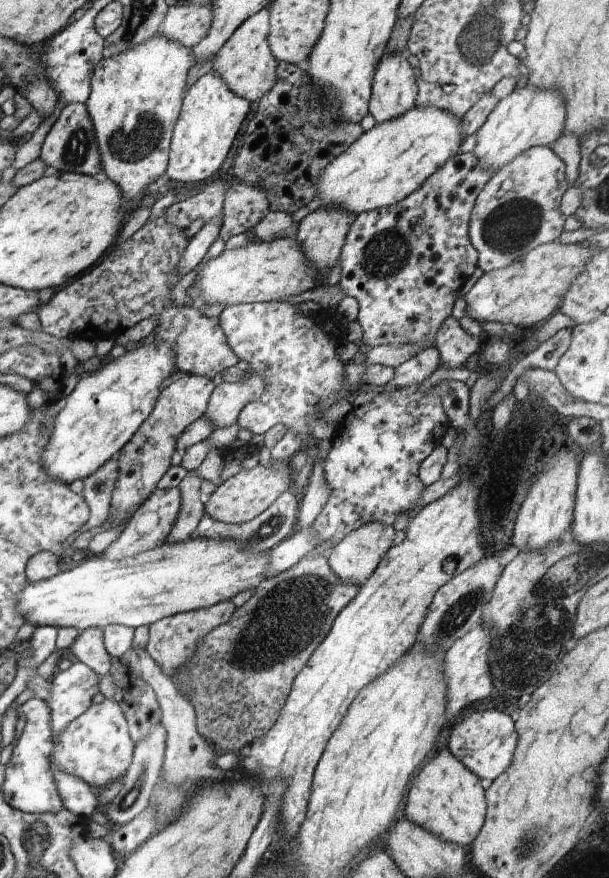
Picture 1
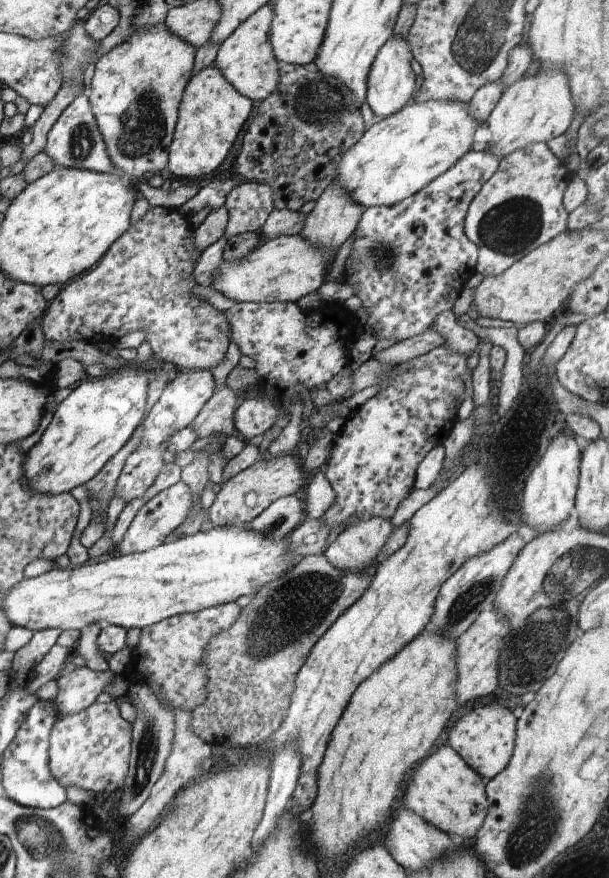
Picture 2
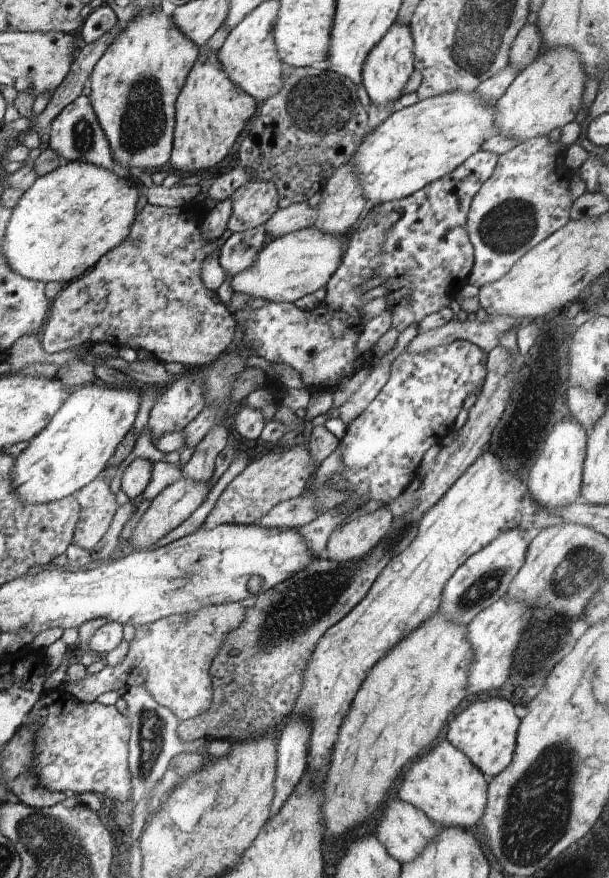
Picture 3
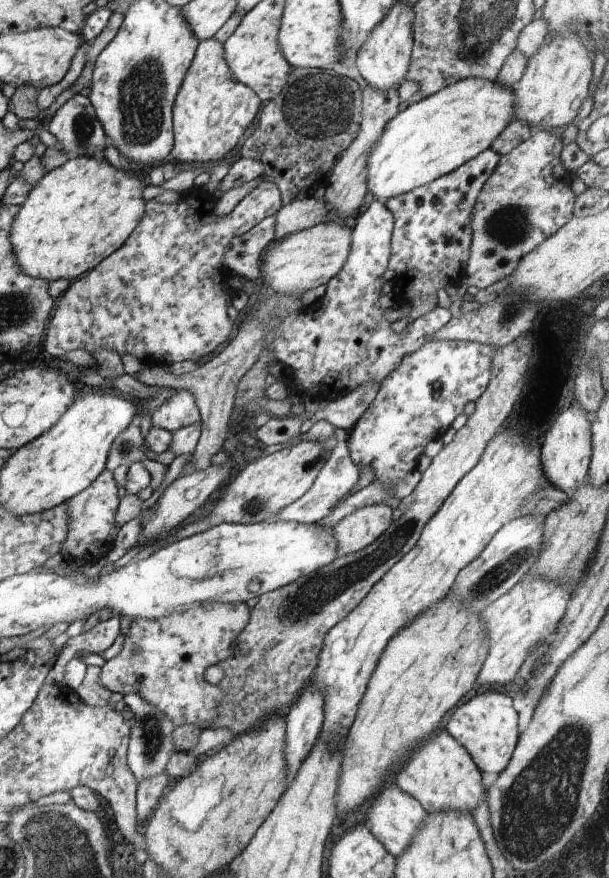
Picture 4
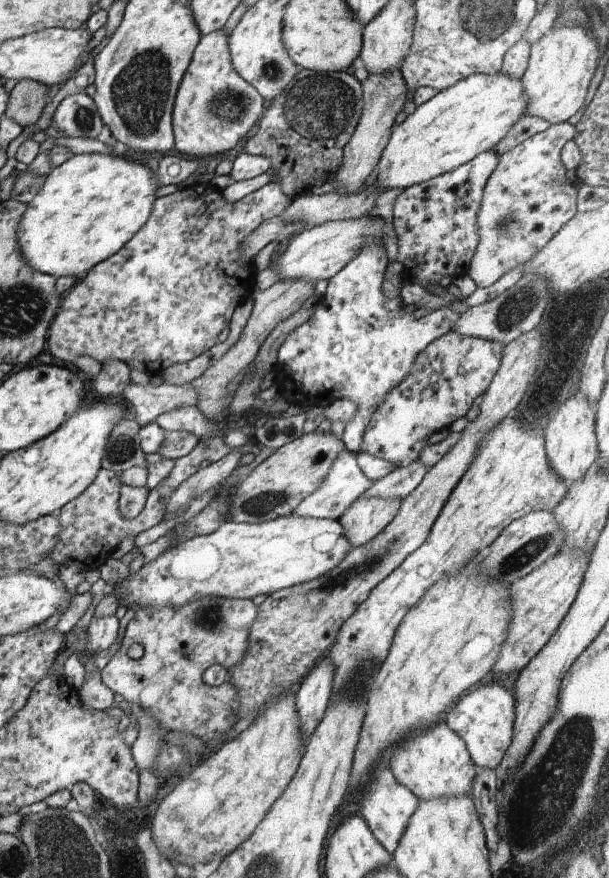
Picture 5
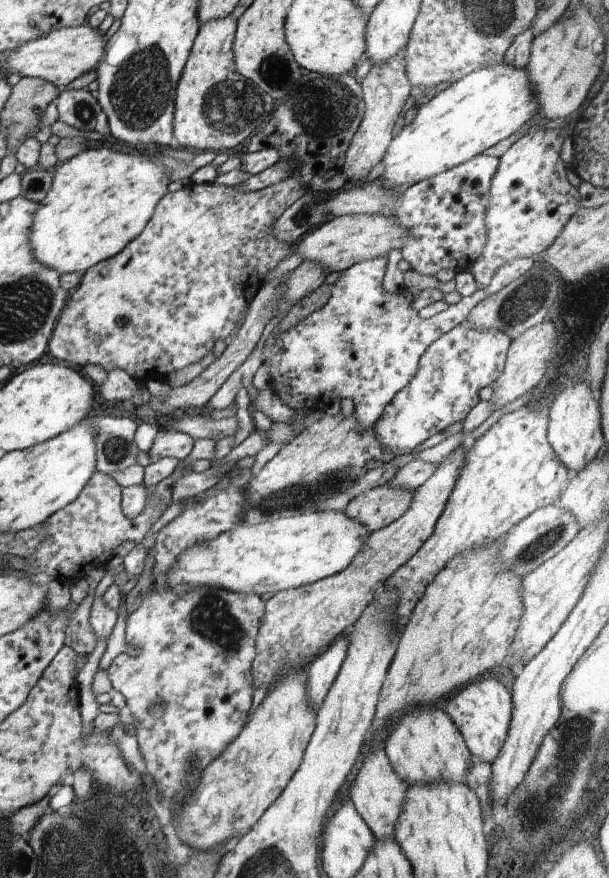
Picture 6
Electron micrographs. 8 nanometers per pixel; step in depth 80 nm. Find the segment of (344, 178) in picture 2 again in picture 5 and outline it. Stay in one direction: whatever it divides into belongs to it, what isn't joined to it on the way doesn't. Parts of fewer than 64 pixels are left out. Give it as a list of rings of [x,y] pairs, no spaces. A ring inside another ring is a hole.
[[[500,70],[497,73],[474,73],[456,81],[451,87],[441,89],[438,94],[408,115],[402,124],[392,127],[391,137],[375,166],[378,176],[375,186],[381,192],[392,188],[409,186],[430,180],[435,176],[449,173],[455,168],[470,162],[484,151],[492,148],[510,132],[510,128],[527,114],[527,96],[523,80],[511,77]]]

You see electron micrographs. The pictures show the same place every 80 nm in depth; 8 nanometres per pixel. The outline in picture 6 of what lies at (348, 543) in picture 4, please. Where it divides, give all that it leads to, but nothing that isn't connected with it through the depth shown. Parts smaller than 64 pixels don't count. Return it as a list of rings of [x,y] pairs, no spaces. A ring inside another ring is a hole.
[[[386,483],[355,496],[347,506],[348,518],[362,523],[369,534],[398,520],[413,501],[415,490]]]

